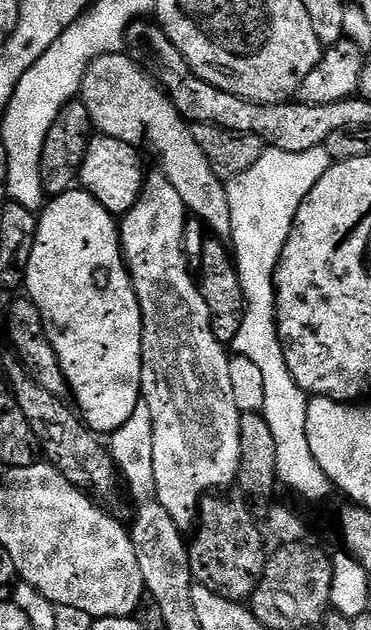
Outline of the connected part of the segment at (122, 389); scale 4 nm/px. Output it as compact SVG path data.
M75 189L66 191L63 195L53 196L41 208L38 215L36 241L32 245L32 257L28 261L26 270L24 291L34 302L36 309L40 309L42 320L46 322L46 336L52 349L56 349L62 376L68 381L73 402L82 416L83 423L102 437L109 436L110 432L120 429L120 425L124 425L124 421L128 421L128 417L132 417L136 405L142 398L142 314L140 313L140 301L136 297L134 286L130 280L130 270L126 268L126 261L122 257L119 224L116 222L115 216L110 215L108 209L104 209L104 205L100 205L100 201L96 201L96 197L92 197L87 191Z

